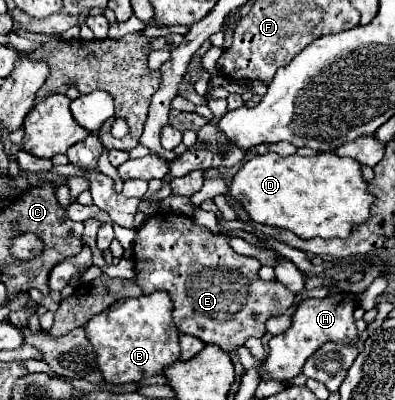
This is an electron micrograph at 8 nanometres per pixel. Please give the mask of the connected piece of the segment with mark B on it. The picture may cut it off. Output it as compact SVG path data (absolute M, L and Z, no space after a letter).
M162 291L116 301L110 309L92 317L84 329L106 383L136 383L146 377L160 375L164 367L180 359L178 331L172 323L172 301Z

